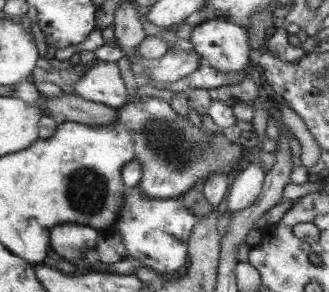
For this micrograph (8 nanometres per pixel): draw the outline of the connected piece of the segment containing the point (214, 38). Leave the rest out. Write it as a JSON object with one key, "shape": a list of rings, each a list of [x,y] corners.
{"shape":[[[220,18],[193,27],[189,43],[216,72],[225,74],[243,71],[253,56],[245,28]]]}

